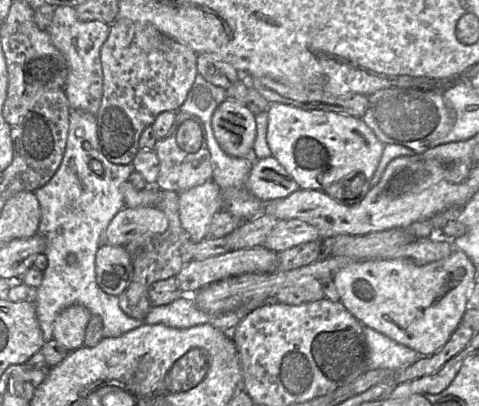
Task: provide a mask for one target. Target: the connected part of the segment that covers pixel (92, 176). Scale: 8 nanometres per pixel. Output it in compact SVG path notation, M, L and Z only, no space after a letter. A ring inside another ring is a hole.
M71 110L70 124L67 135L66 148L63 159L53 177L35 195L41 210L41 219L38 232L45 240L44 253L48 260L47 268L43 271L43 280L34 291L33 302L36 308L37 318L45 341L53 340L53 326L56 317L67 307L82 305L92 315L99 315L103 320L104 337L118 337L126 332L142 325L164 324L166 326L185 329L201 324L211 324L224 332L230 333L251 311L239 309L220 317L214 317L201 311L195 304L192 296L183 295L175 301L156 307L151 307L147 316L143 319L135 319L127 316L118 304L118 296L105 293L97 284L95 257L100 245L104 242L104 233L112 218L124 208L121 185L128 181L129 176L135 171L133 163L126 165L114 164L103 154L97 133L97 120L94 114L83 110ZM91 159L98 160L103 166L103 174L98 175L89 168ZM72 253L77 257L73 265L67 263L67 256Z

